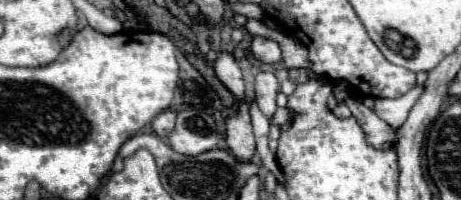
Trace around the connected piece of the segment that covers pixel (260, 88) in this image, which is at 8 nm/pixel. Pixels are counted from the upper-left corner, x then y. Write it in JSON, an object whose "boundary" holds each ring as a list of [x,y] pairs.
{"boundary":[[[259,72],[255,76],[255,94],[257,94],[257,106],[259,110],[271,120],[275,110],[277,110],[277,104],[275,104],[275,98],[277,98],[277,92],[279,92],[279,82],[275,78],[275,74],[271,72]]]}

